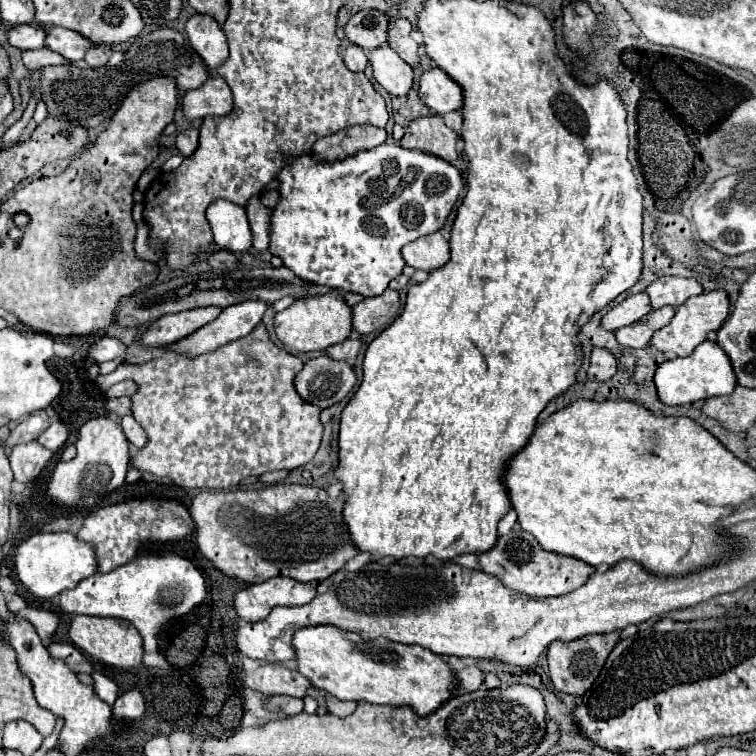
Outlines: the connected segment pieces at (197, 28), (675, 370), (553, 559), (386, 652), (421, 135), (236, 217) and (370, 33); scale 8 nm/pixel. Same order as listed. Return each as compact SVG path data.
M194 14L186 22L186 34L188 34L192 48L204 58L204 62L210 70L218 68L226 60L226 56L228 56L226 36L214 16Z
M704 340L702 344L696 346L696 350L690 356L674 358L660 364L654 374L654 384L660 400L664 404L676 406L676 404L692 404L696 400L706 400L712 396L730 394L736 388L736 376L726 352L722 352L722 348L716 342Z
M512 530L506 536L500 536L498 542L494 544L494 548L490 548L488 552L482 552L478 556L478 564L486 574L502 580L502 584L506 584L506 588L512 588L518 594L536 596L536 598L568 594L576 588L580 588L588 580L588 576L596 572L594 566L590 566L574 556L562 556L562 554L544 550L536 542L536 538L524 530Z
M330 624L306 626L292 636L296 670L314 686L330 692L338 700L412 706L418 716L428 716L450 698L454 674L438 654L420 646L406 646L392 640L362 640L354 632L342 632Z
M426 116L410 122L400 140L402 148L422 150L444 158L446 162L458 160L458 134L444 124L442 116Z
M216 200L210 204L206 216L214 232L214 242L222 250L248 252L252 248L252 230L242 206L228 200Z
M362 10L354 14L346 26L346 36L362 46L364 50L374 50L388 44L388 16L380 10Z

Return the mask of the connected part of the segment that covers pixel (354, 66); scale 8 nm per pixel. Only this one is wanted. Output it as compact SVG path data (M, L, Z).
M350 46L344 52L344 62L352 72L364 72L364 68L368 64L368 56L366 56L366 52L362 48Z

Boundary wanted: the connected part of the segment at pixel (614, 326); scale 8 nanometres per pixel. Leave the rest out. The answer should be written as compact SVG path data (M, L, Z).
M634 294L630 298L626 298L624 302L620 302L618 306L614 306L612 310L608 310L602 320L600 326L606 330L618 330L622 326L628 326L632 322L638 322L642 316L646 316L652 310L648 296L642 294Z

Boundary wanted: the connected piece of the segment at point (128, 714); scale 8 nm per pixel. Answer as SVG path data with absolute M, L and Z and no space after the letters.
M130 690L122 696L118 696L118 700L112 706L114 718L140 718L144 714L144 698L138 690Z

